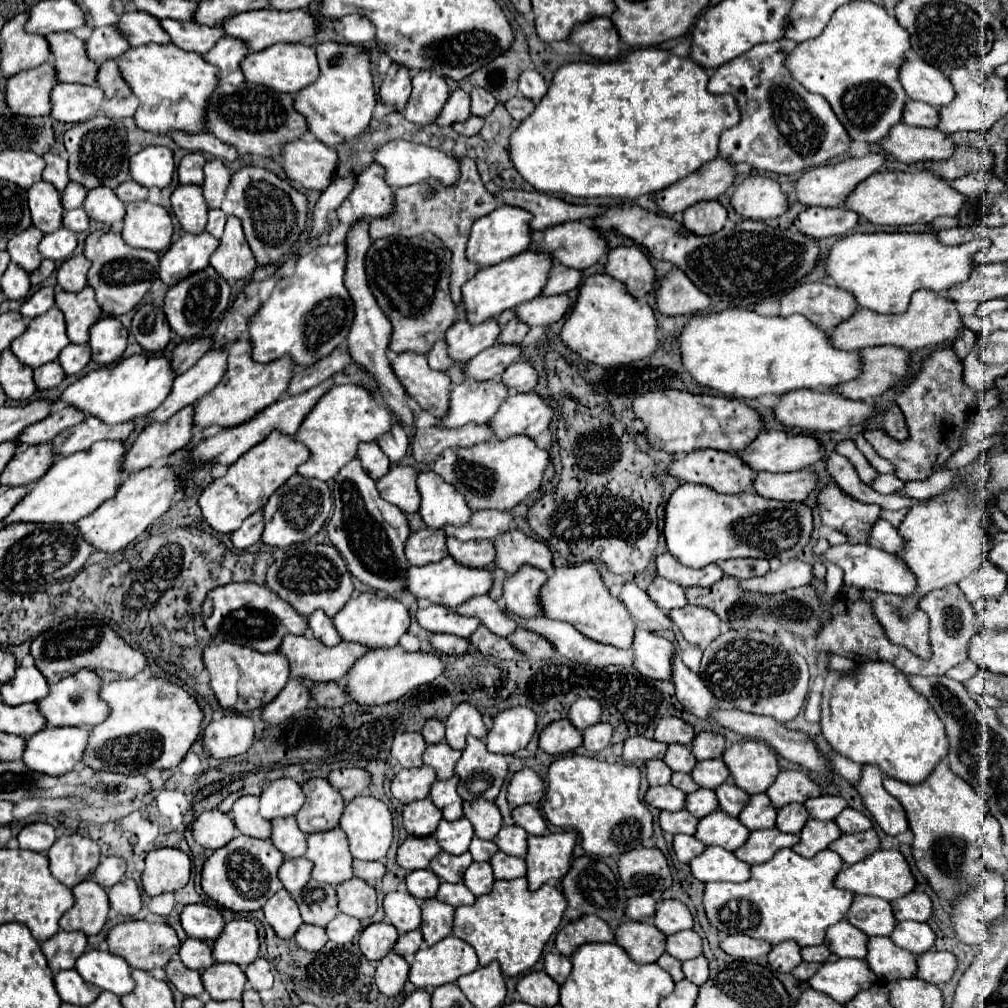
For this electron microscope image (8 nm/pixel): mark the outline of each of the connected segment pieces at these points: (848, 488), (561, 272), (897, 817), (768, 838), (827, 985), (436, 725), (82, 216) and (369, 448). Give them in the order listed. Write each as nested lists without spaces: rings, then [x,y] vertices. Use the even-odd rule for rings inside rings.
[[[831,452],[827,456],[825,468],[833,476],[833,480],[843,488],[843,492],[847,492],[849,496],[853,496],[855,500],[861,500],[865,504],[877,504],[881,508],[899,510],[899,508],[911,508],[911,506],[926,503],[929,500],[903,498],[903,496],[883,496],[883,494],[875,492],[871,486],[861,482],[855,466],[845,456],[841,456],[837,452]]]
[[[553,262],[547,284],[545,284],[541,296],[567,294],[567,292],[579,288],[579,284],[581,284],[581,272],[579,270],[571,270],[571,268],[565,268],[563,264]]]
[[[873,764],[863,766],[855,790],[859,792],[863,806],[873,814],[873,818],[877,820],[885,834],[897,836],[909,828],[903,806],[883,788],[883,772],[877,766]]]
[[[777,828],[751,832],[745,846],[735,850],[735,856],[747,864],[761,864],[773,858],[781,848],[793,848],[799,842],[799,834],[785,834]]]
[[[839,958],[837,962],[827,962],[809,980],[813,990],[831,996],[835,1002],[849,1002],[859,990],[867,990],[877,984],[877,976],[865,960]]]
[[[427,720],[421,734],[427,744],[437,744],[437,742],[445,740],[445,726],[439,720]]]
[[[77,208],[77,210],[73,210],[73,212],[65,212],[63,214],[63,226],[65,228],[69,228],[69,230],[73,230],[73,232],[83,232],[83,230],[87,230],[89,228],[89,216],[85,214],[85,210],[83,208]]]
[[[361,442],[357,448],[357,456],[365,468],[365,472],[377,480],[385,472],[389,472],[389,458],[381,452],[377,442]]]

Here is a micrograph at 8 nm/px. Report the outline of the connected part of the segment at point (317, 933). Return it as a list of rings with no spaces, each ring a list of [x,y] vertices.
[[[303,924],[297,930],[295,940],[297,940],[297,944],[303,950],[307,950],[307,952],[319,952],[325,946],[325,942],[327,942],[327,934],[325,934],[325,928],[321,928],[321,926]]]

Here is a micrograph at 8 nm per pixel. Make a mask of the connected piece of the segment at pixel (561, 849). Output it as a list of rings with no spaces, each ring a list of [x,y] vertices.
[[[557,832],[545,836],[529,836],[527,880],[531,890],[539,890],[549,880],[561,880],[573,858],[573,848],[577,842],[577,832]]]

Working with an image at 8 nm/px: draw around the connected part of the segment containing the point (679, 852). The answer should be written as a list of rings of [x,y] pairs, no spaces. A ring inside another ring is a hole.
[[[677,834],[673,840],[673,850],[681,862],[691,862],[695,856],[699,856],[705,850],[705,844],[701,844],[695,836]]]

